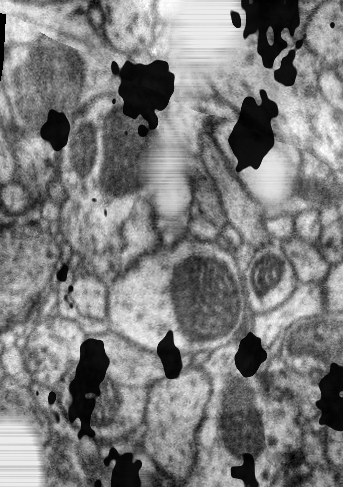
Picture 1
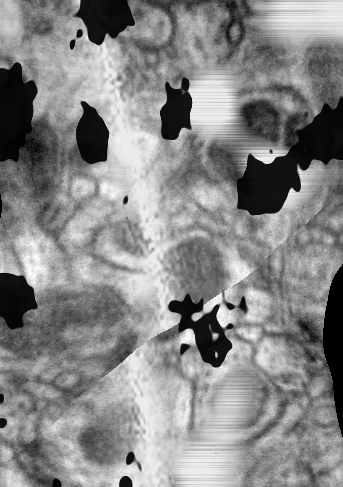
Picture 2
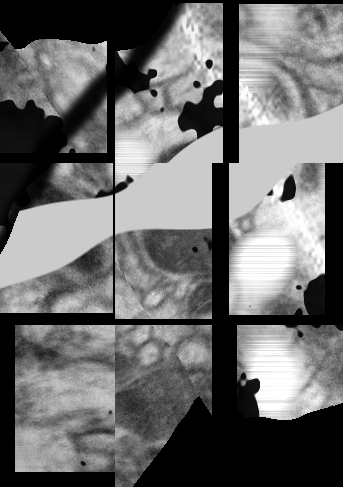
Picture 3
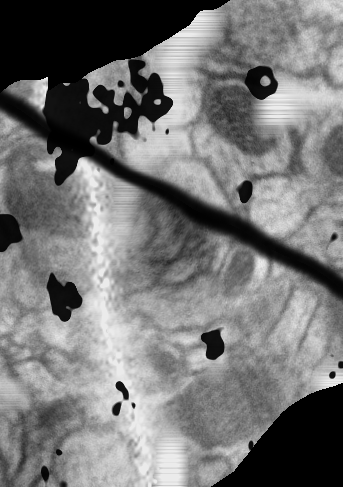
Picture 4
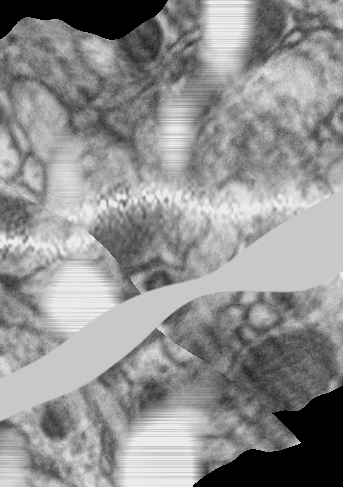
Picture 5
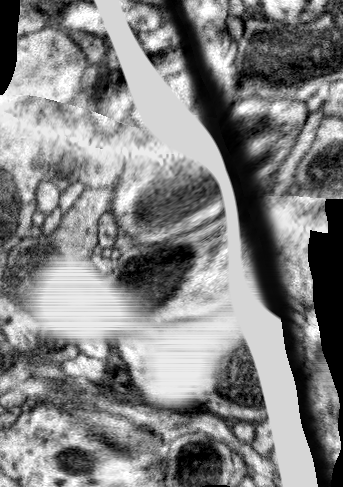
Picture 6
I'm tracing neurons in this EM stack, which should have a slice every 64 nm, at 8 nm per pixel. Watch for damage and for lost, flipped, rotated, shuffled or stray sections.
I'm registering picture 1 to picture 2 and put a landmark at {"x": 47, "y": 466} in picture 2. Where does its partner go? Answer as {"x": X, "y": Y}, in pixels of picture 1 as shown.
{"x": 284, "y": 477}

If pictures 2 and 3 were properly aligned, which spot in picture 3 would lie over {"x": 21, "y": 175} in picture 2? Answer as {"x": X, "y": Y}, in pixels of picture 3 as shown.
{"x": 164, "y": 407}

